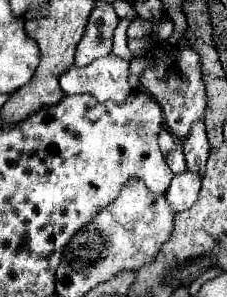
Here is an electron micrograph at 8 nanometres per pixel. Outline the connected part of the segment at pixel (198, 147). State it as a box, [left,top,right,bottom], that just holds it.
[181,120,209,174]

